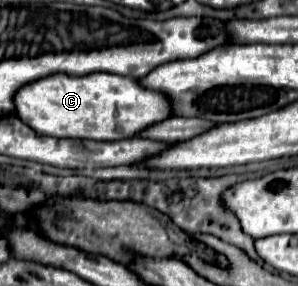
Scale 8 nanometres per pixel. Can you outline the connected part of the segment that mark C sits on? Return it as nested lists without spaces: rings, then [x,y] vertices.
[[[90,73],[84,77],[72,75],[50,75],[46,79],[34,81],[22,87],[16,93],[16,113],[18,117],[30,125],[36,133],[46,133],[50,137],[68,137],[68,139],[94,139],[94,141],[118,141],[130,139],[138,129],[146,129],[146,125],[154,125],[154,121],[164,121],[170,117],[170,101],[162,97],[162,93],[154,89],[146,89],[134,77],[108,75],[108,73]]]

